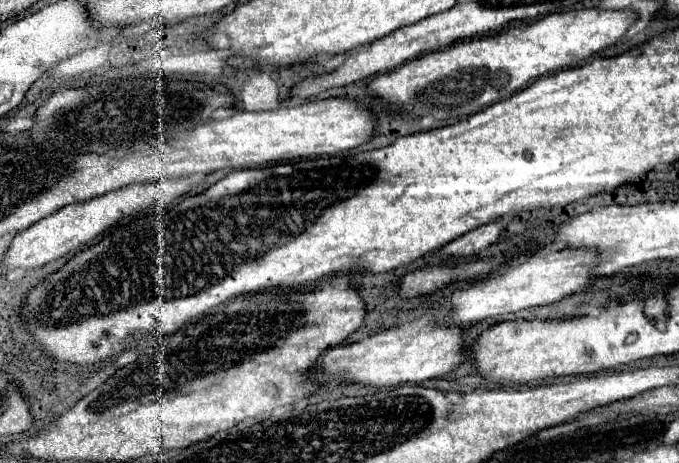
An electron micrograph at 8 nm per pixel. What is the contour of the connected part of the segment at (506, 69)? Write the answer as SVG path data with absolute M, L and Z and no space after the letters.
M582 8L556 12L520 26L510 26L492 36L458 42L448 50L426 52L392 72L376 76L364 86L372 96L370 110L388 120L402 122L422 116L434 116L434 120L468 118L510 98L542 76L582 64L614 44L636 18L638 14L632 10Z

